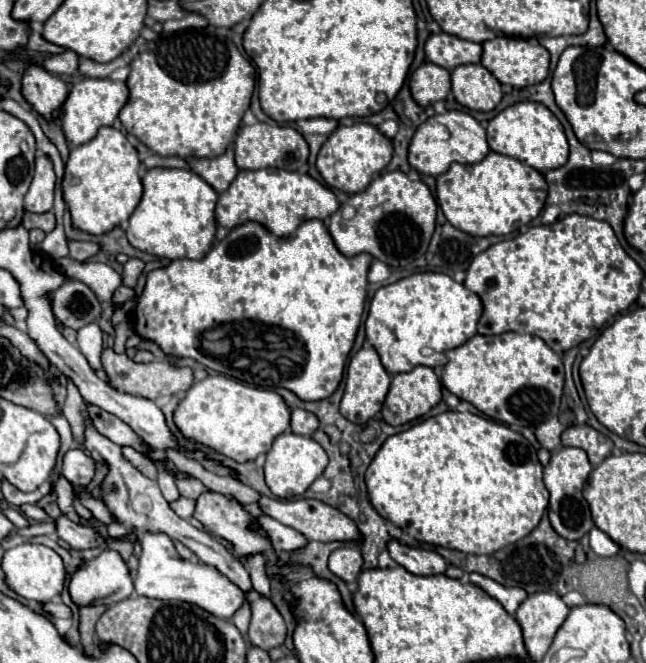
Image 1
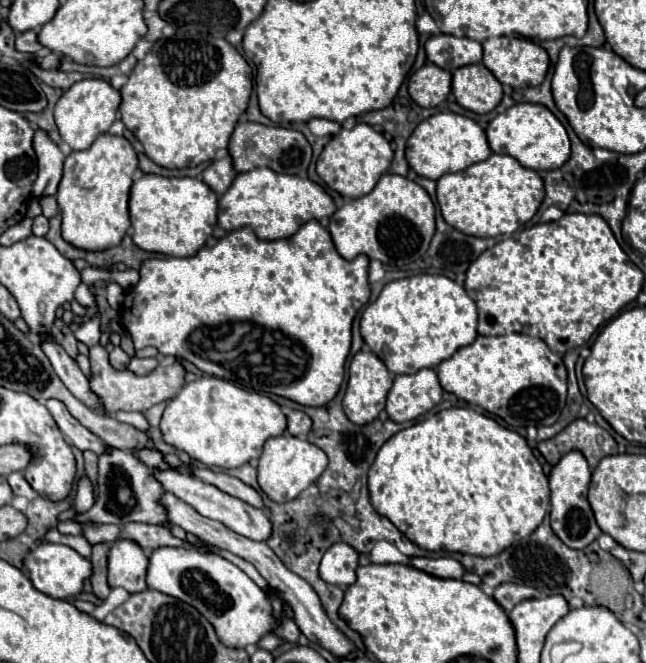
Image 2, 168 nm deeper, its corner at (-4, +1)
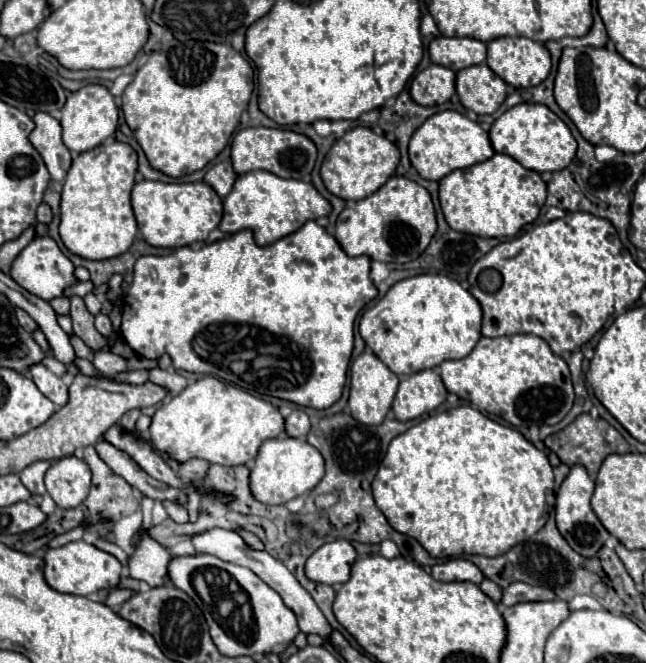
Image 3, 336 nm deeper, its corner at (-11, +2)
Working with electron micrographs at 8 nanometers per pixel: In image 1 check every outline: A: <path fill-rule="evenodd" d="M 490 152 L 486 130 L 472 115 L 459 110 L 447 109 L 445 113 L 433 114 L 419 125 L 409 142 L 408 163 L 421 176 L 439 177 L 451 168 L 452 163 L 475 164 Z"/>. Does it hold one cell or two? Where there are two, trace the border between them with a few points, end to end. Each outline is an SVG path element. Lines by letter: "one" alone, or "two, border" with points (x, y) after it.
A: one

